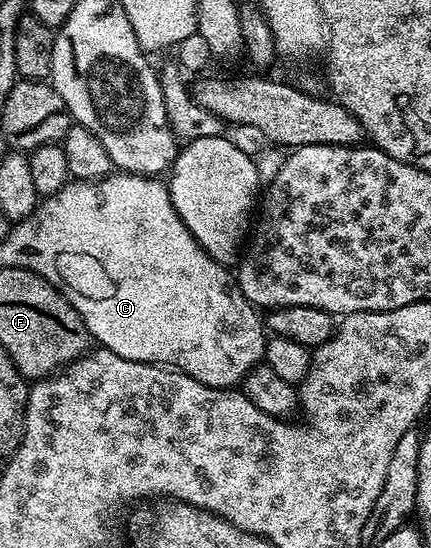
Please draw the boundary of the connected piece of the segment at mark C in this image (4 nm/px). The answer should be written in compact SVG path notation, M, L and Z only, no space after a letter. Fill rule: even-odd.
M116 172L113 173L111 176L103 179L99 184L93 184L91 182L85 182L83 180L72 180L69 181L68 185L62 187L60 190L60 193L55 195L54 202L56 202L56 207L53 208L52 211L48 214L48 219L45 220L44 223L41 224L41 226L38 226L38 229L36 230L36 238L38 241L40 241L40 250L42 252L46 252L46 258L48 254L48 258L52 262L56 262L60 258L60 262L56 262L52 266L52 274L49 273L47 275L47 280L50 283L51 286L55 288L56 291L58 291L60 294L64 295L64 299L67 300L67 302L70 303L70 305L73 306L74 309L78 313L80 313L80 318L83 320L83 322L86 324L86 328L88 329L88 333L92 335L93 339L103 349L109 350L110 352L114 352L118 356L122 356L126 360L134 360L135 362L150 362L153 364L167 364L169 367L175 368L177 370L184 371L185 374L189 374L191 378L194 380L198 380L202 384L206 384L207 386L212 386L216 390L227 390L229 388L236 388L241 385L247 379L248 374L254 367L261 365L262 359L265 357L266 354L266 322L263 317L259 318L257 307L253 306L251 302L248 302L246 300L246 296L242 291L240 291L239 285L234 284L234 278L232 275L232 278L230 275L228 275L228 272L226 272L225 267L221 266L219 262L215 262L215 260L209 256L209 254L203 250L198 243L196 243L195 236L192 235L192 233L186 229L184 226L184 222L181 220L181 218L178 217L176 214L176 209L171 206L171 204L164 206L160 202L155 202L154 199L151 198L150 195L144 194L141 196L141 198L136 198L136 190L132 185L135 184L135 182L138 182L137 175L129 174L127 172ZM220 298L224 298L224 302L226 305L228 305L228 319L225 320L224 323L220 326ZM220 330L222 333L225 334L228 339L220 338Z

